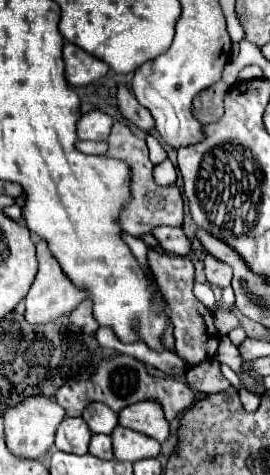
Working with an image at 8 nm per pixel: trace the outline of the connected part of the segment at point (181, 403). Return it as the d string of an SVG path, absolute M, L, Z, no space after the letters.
M113 355L113 357L105 357L99 367L93 367L91 379L69 379L69 383L63 383L63 387L59 387L59 391L55 391L55 399L67 411L69 417L81 417L83 409L93 401L101 401L101 403L109 405L115 413L119 413L127 405L153 399L163 405L165 417L169 421L173 421L179 411L193 405L195 393L187 385L177 385L177 381L167 381L165 377L151 377L147 373L143 361L139 361L135 357Z

